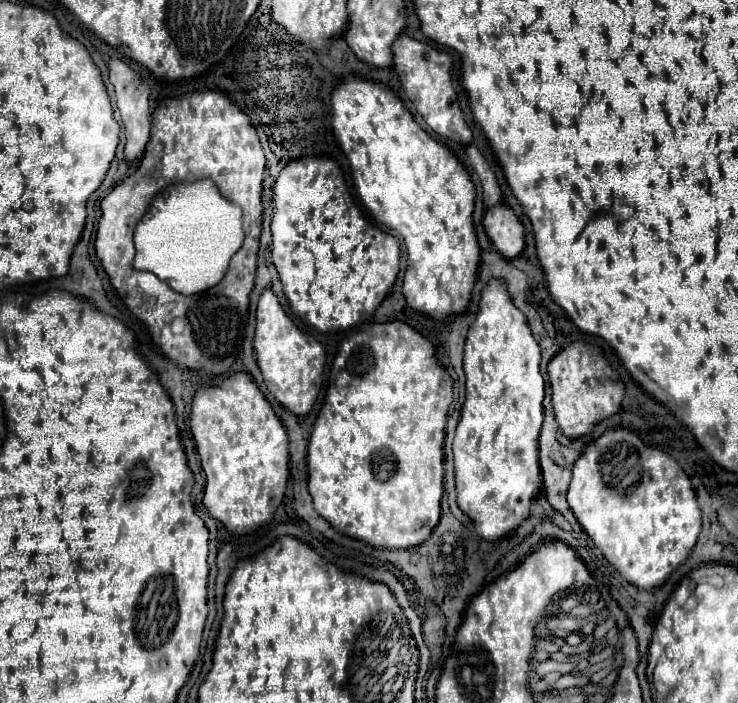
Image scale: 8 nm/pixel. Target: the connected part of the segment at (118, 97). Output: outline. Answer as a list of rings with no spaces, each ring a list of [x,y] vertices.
[[[117,57],[107,61],[107,69],[109,69],[109,81],[113,83],[113,89],[115,89],[115,101],[117,101],[123,125],[125,125],[125,137],[127,137],[125,159],[133,161],[143,155],[145,145],[149,141],[149,123],[151,123],[149,103],[147,103],[149,101],[149,87],[141,81],[139,73],[135,73],[125,61],[121,61]]]

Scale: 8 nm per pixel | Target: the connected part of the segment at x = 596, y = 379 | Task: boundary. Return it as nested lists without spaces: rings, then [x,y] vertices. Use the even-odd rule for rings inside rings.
[[[573,341],[551,359],[547,373],[551,381],[551,403],[555,421],[561,433],[569,439],[589,435],[597,421],[603,421],[621,409],[625,385],[597,345]]]

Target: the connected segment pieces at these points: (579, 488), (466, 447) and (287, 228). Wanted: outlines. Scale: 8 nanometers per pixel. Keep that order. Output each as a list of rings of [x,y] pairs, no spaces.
[[[617,427],[607,429],[601,437],[591,441],[573,463],[571,473],[573,477],[567,493],[569,507],[579,525],[625,581],[639,589],[659,587],[681,563],[685,563],[701,531],[701,509],[687,473],[671,455],[647,447],[637,431]]]
[[[489,279],[481,291],[479,309],[465,339],[463,371],[467,377],[467,399],[453,439],[457,501],[461,511],[473,519],[483,539],[499,539],[513,533],[521,519],[529,515],[529,503],[543,485],[537,439],[543,423],[545,385],[539,373],[539,361],[541,349],[531,335],[525,315],[515,307],[505,279]]]
[[[301,157],[287,163],[273,187],[273,211],[271,257],[293,313],[323,333],[369,321],[397,279],[399,241],[367,223],[361,209],[347,195],[337,163],[325,157]]]

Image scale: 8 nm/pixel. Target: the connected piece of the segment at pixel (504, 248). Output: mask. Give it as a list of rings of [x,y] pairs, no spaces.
[[[507,205],[487,209],[485,217],[483,217],[483,227],[485,227],[485,233],[489,235],[491,243],[497,247],[497,251],[503,257],[515,259],[523,253],[525,229]]]

